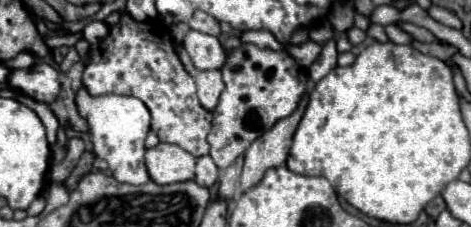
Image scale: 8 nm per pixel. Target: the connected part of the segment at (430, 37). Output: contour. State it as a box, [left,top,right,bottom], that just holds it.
[399,23,437,43]

